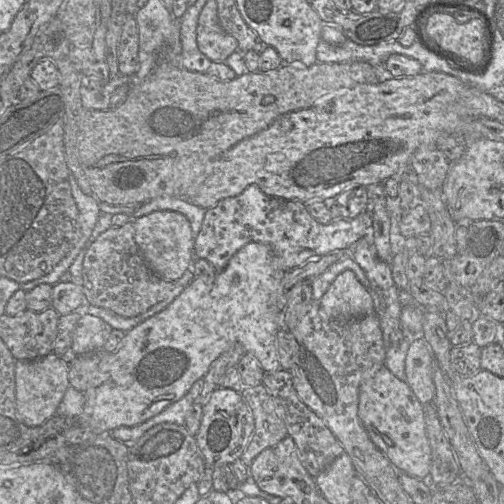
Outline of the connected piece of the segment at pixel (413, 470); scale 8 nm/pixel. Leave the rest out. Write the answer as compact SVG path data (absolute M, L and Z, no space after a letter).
M384 365L365 373L359 389L358 416L376 447L399 471L417 479L429 476L431 446L426 434L424 405L409 385Z

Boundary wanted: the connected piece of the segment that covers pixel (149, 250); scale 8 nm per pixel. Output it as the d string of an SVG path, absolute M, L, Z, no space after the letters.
M155 211L136 220L135 242L150 269L162 279L175 282L194 260L194 238L188 219L175 211Z

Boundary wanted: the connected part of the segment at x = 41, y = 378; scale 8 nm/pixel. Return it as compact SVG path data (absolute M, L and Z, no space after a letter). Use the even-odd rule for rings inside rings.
M53 353L36 360L16 360L15 396L19 420L29 427L44 424L53 417L69 384L69 367Z

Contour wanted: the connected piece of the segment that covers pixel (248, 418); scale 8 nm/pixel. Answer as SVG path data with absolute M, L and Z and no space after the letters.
M217 388L211 393L203 406L200 428L195 436L205 461L203 477L197 483L200 497L206 496L213 490L212 474L216 468L221 468L225 464L230 465L241 457L254 429L252 411L241 393L230 388Z

